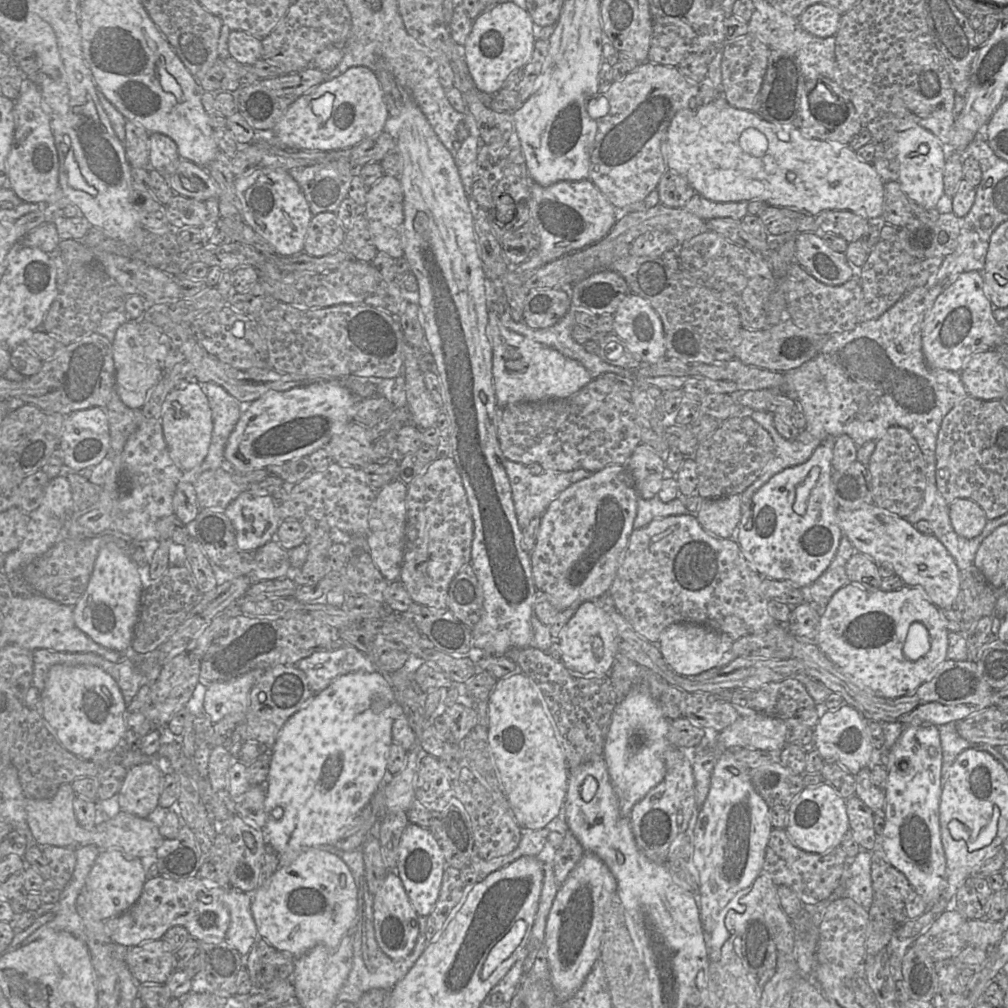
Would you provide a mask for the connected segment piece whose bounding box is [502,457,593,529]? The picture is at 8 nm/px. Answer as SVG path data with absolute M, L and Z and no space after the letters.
M503 457L502 464L510 482L517 522L521 529L525 528L533 518L541 517L549 504L563 490L593 473L585 469L544 470L542 473L534 475L524 464L509 460L506 457Z

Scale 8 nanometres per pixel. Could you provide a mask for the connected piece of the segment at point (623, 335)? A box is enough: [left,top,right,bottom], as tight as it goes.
[613,293,666,364]

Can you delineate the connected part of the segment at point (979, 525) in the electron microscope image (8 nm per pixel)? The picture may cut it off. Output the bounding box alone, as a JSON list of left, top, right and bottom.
[949,499,988,539]

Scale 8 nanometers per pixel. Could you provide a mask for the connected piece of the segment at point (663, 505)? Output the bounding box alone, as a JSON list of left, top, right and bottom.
[633,495,691,528]

